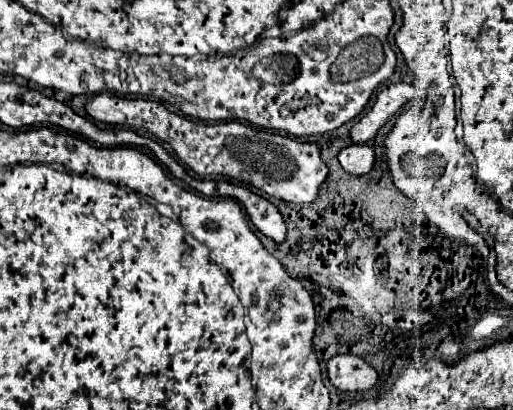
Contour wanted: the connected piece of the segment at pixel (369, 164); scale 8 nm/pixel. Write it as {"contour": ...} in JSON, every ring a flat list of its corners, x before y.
{"contour":[[349,145,339,153,339,163,351,175,365,175,373,169,375,151,369,145]]}

